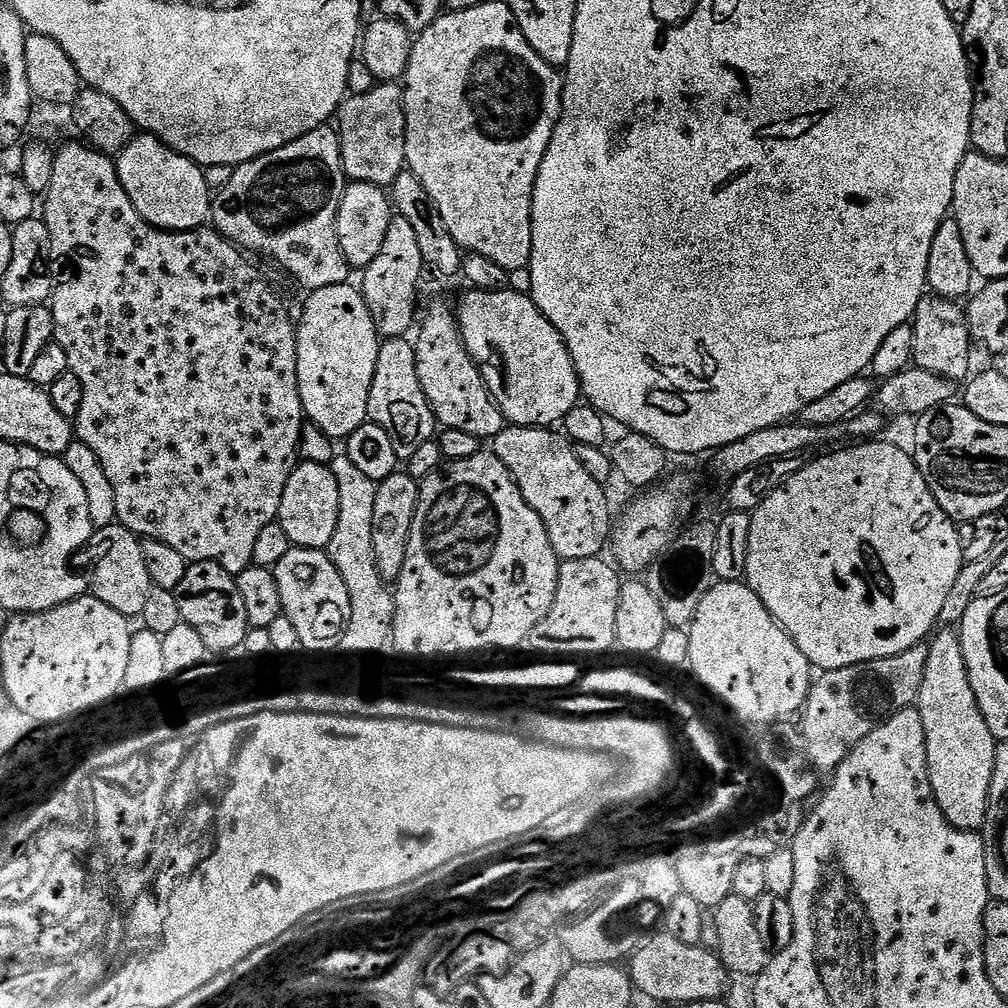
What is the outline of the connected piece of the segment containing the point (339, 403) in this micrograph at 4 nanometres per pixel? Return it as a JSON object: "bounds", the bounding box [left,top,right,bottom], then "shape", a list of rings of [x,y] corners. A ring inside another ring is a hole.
{"bounds":[296,283,382,442],"shape":[[[346,283],[309,291],[296,330],[298,390],[305,417],[311,427],[340,442],[369,423],[370,386],[382,343],[363,291],[352,287]]]}

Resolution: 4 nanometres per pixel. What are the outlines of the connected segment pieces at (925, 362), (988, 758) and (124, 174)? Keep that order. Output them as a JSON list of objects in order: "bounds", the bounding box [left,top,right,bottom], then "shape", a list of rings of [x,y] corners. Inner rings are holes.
[{"bounds":[912,294,974,382],"shape":[[[926,294],[916,307],[912,324],[914,330],[915,367],[930,370],[953,382],[964,382],[969,379],[970,352],[974,345],[968,332],[968,318],[965,309],[957,301],[947,300],[935,294]]]},{"bounds":[915,630,997,832],"shape":[[[944,630],[948,632],[937,631],[931,639],[928,647],[928,657],[926,658],[926,674],[922,678],[922,686],[920,693],[916,695],[915,707],[920,710],[922,718],[922,730],[926,734],[926,762],[928,763],[928,773],[930,774],[930,786],[934,790],[934,798],[938,802],[938,806],[942,810],[942,814],[950,822],[950,826],[954,826],[963,832],[980,832],[988,823],[988,799],[990,798],[990,782],[994,778],[994,762],[996,761],[997,739],[994,734],[990,734],[990,726],[986,726],[986,718],[982,718],[982,710],[976,701],[974,690],[970,686],[970,678],[966,670],[966,658],[962,654],[962,642],[959,635],[952,630]]]},{"bounds":[115,134,213,232],"shape":[[[136,134],[115,161],[120,185],[148,224],[166,232],[189,232],[209,223],[213,197],[210,192],[208,196],[205,169],[189,156],[175,152],[151,134]]]}]

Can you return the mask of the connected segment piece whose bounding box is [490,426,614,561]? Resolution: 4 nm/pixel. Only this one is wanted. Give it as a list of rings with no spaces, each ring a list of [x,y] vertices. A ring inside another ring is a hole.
[[[505,426],[491,441],[491,451],[510,470],[522,498],[542,518],[550,546],[561,561],[600,556],[614,531],[614,516],[605,485],[594,482],[578,462],[567,436],[552,428]]]

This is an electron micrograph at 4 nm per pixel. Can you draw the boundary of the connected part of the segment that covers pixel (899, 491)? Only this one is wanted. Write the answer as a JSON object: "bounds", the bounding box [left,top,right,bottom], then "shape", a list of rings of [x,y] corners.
{"bounds":[746,442,965,672],"shape":[[[856,442],[848,446],[852,448],[841,447],[839,450],[829,451],[832,452],[829,456],[820,456],[817,460],[810,461],[809,464],[805,463],[785,484],[778,486],[778,490],[774,490],[774,494],[770,494],[770,498],[766,498],[766,502],[762,502],[762,506],[758,506],[750,513],[752,521],[750,522],[750,550],[746,553],[746,583],[749,588],[754,590],[754,594],[758,594],[758,598],[762,598],[762,606],[766,606],[766,610],[770,610],[770,614],[783,626],[786,634],[790,634],[790,638],[796,643],[798,650],[802,650],[802,654],[806,654],[806,658],[812,663],[813,669],[823,670],[824,672],[838,670],[839,668],[849,668],[855,664],[865,664],[871,660],[885,660],[894,654],[902,654],[906,650],[910,650],[915,644],[925,643],[933,635],[937,625],[941,623],[940,615],[946,606],[946,597],[948,597],[951,588],[954,586],[954,578],[958,578],[961,568],[965,565],[962,558],[962,546],[958,546],[957,521],[950,519],[942,510],[942,506],[938,506],[938,502],[934,498],[926,478],[921,474],[920,467],[916,465],[915,455],[909,449],[907,452],[906,449],[899,448],[896,444],[876,443],[880,442]]]}

